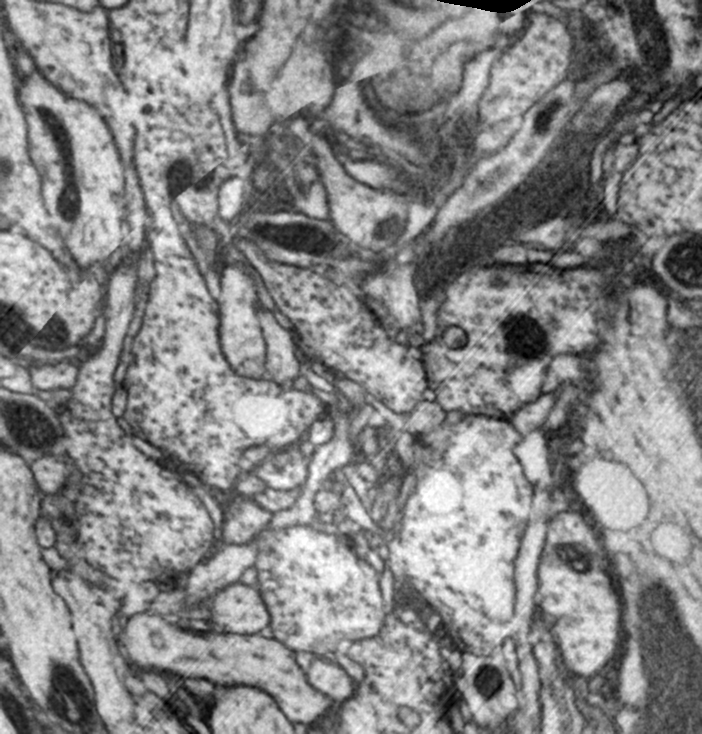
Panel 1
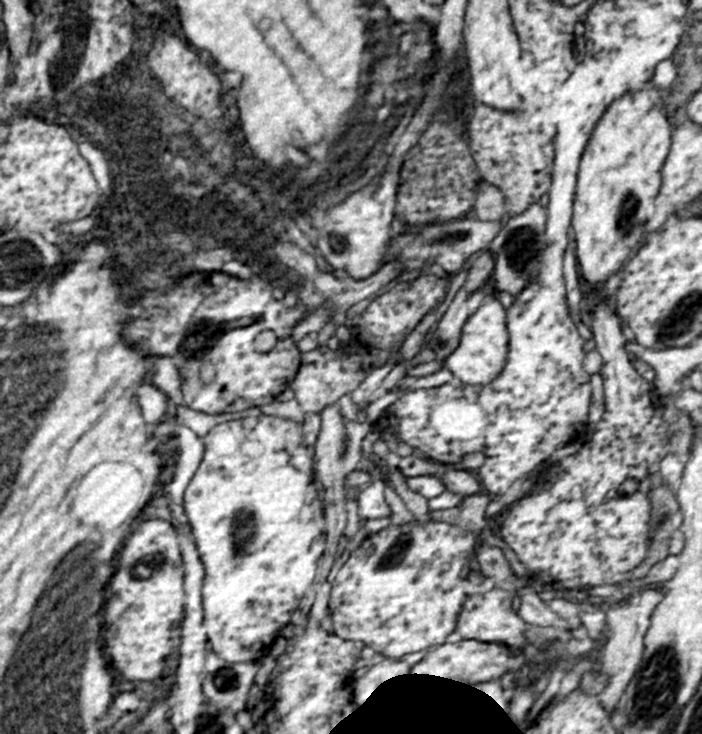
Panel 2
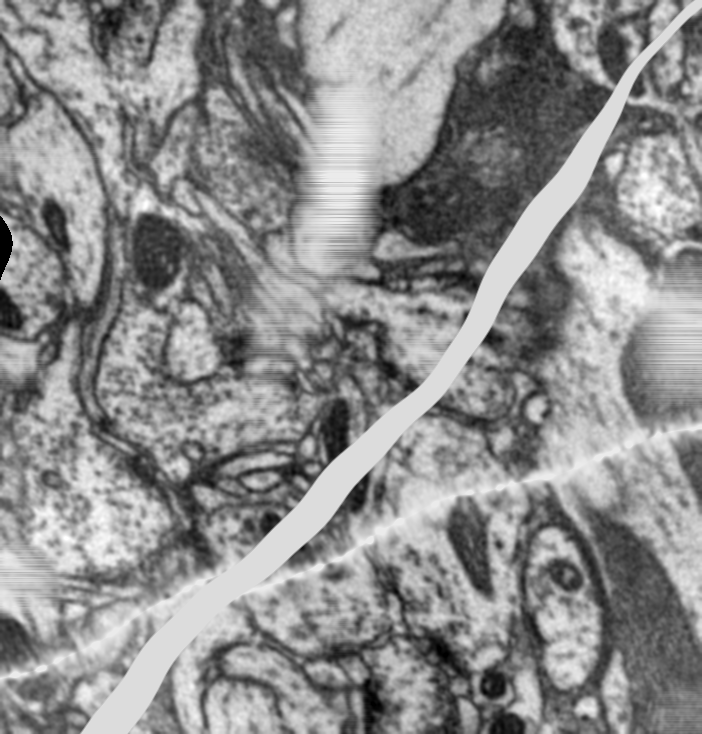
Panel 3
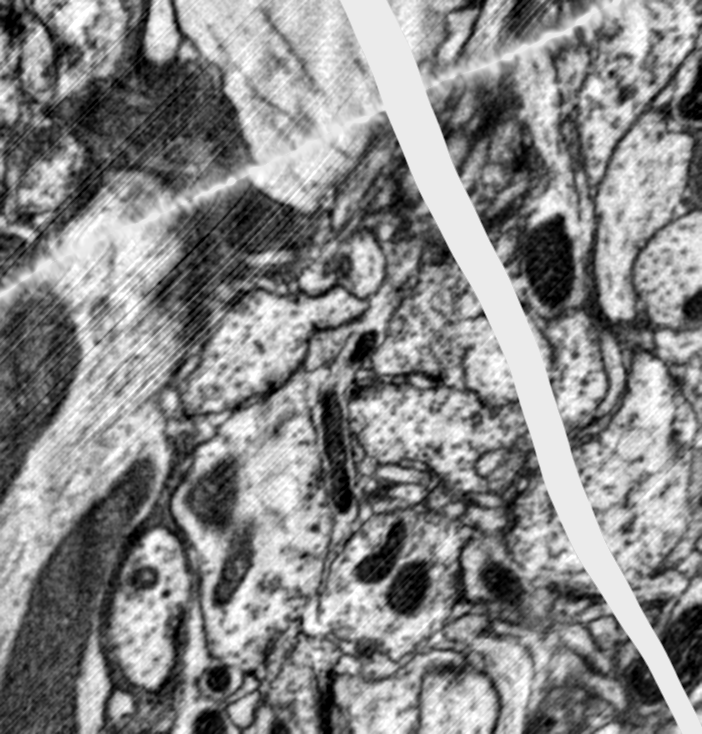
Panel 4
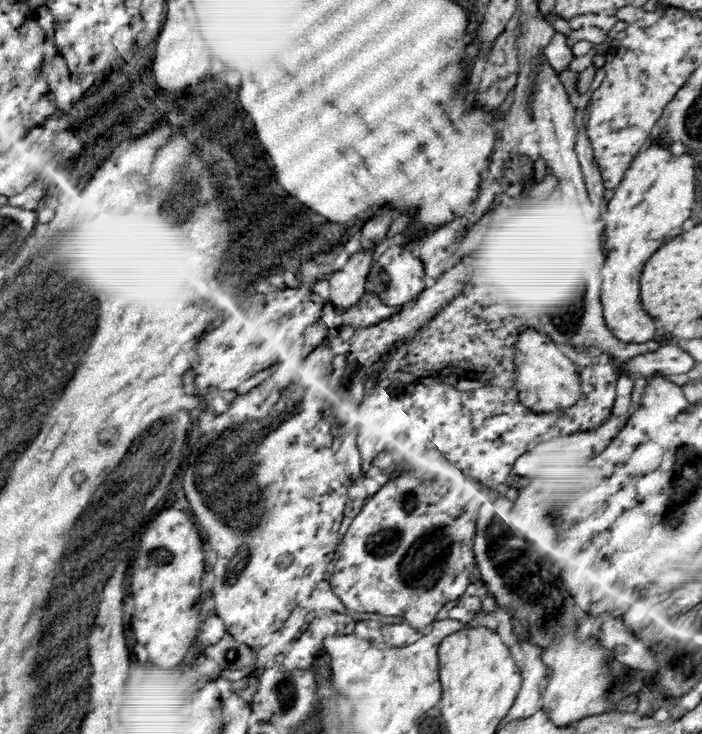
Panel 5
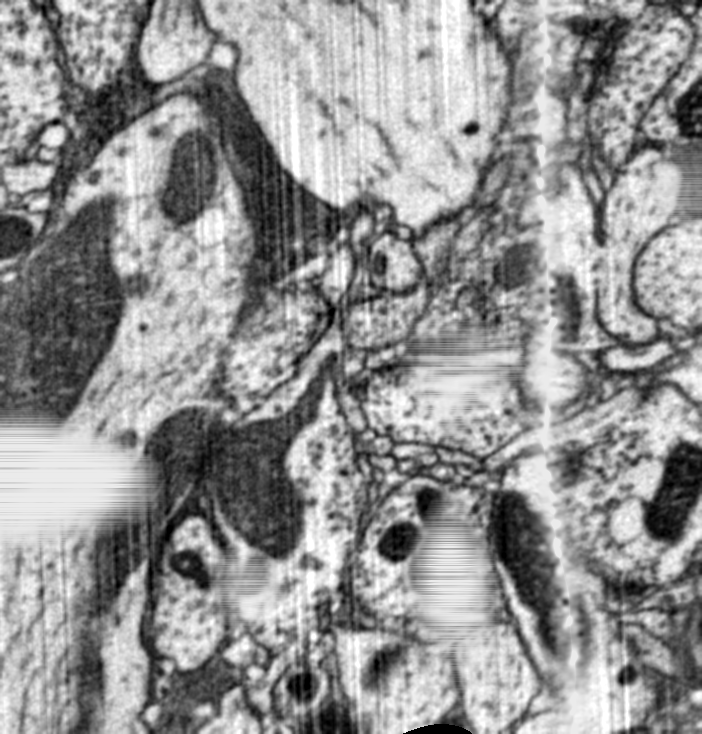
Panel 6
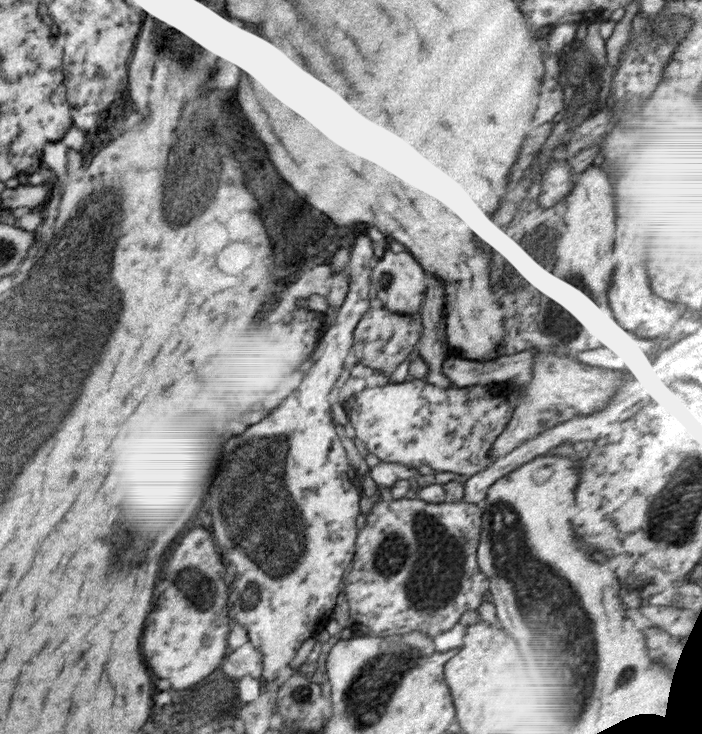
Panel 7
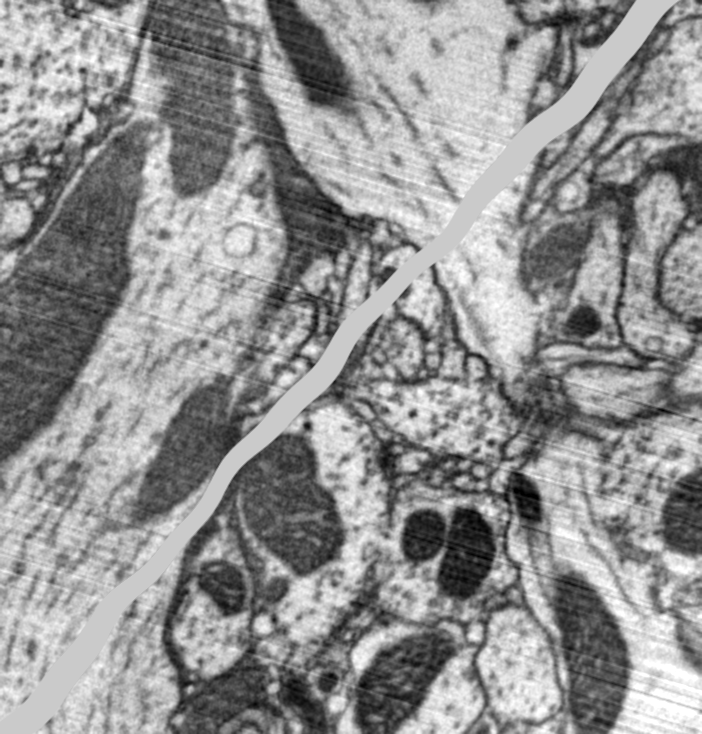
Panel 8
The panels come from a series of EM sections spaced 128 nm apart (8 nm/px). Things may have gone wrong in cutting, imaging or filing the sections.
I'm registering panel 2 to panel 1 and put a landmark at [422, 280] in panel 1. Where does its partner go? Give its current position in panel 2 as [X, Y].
[290, 287]

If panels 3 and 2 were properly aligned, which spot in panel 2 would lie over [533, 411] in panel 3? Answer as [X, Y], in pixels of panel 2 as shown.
[171, 402]

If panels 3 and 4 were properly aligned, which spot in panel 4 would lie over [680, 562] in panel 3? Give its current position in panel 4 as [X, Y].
[16, 567]

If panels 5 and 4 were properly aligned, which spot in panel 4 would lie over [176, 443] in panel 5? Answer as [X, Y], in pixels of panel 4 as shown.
[173, 463]

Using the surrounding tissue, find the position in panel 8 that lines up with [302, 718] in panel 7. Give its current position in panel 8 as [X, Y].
[319, 713]

